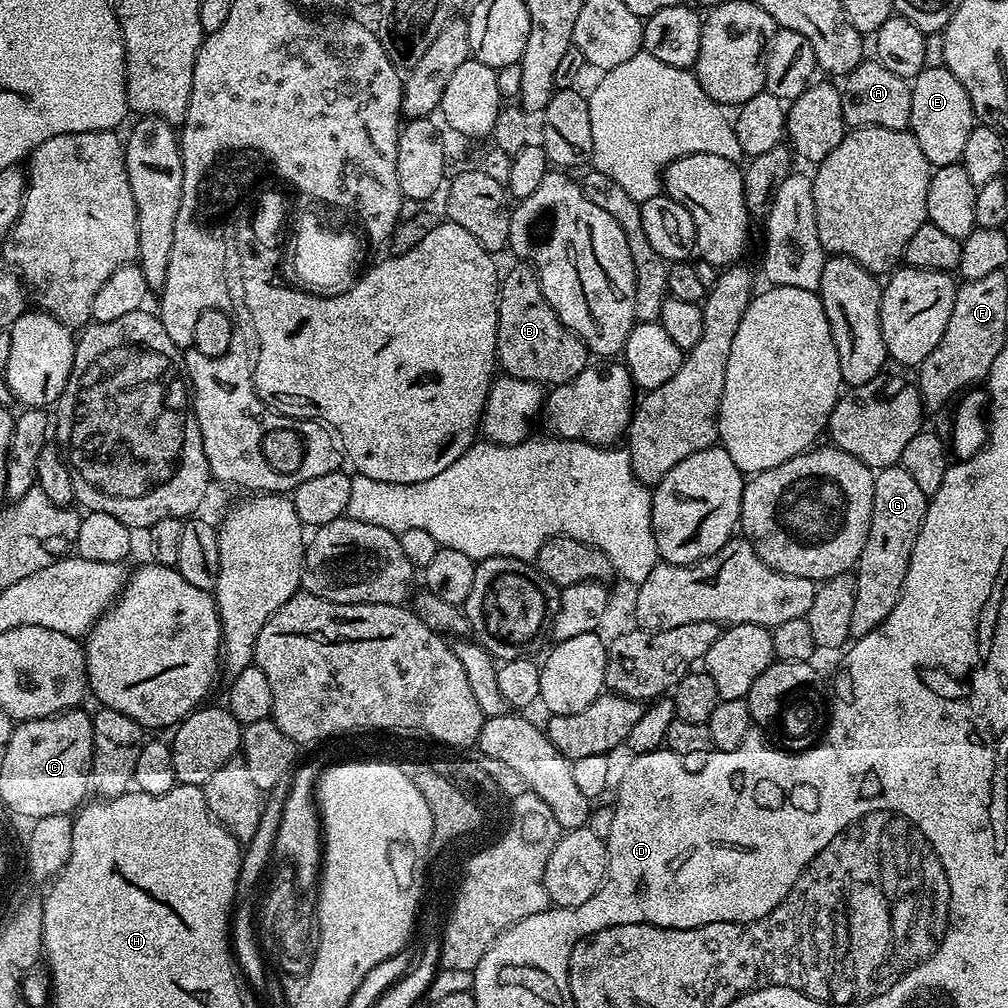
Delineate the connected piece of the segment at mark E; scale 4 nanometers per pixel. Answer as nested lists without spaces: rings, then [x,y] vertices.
[[[926,66],[914,77],[911,86],[908,128],[922,154],[926,154],[933,169],[959,164],[962,150],[966,150],[966,142],[970,139],[970,130],[978,123],[966,86],[962,86],[962,82],[958,82],[958,78],[943,66]]]

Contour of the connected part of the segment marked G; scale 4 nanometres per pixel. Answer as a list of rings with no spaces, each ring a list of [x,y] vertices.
[[[899,466],[879,469],[875,473],[874,506],[870,518],[870,534],[866,534],[866,546],[862,546],[860,561],[856,563],[854,575],[856,577],[856,593],[854,594],[854,614],[850,617],[850,637],[861,640],[870,630],[874,630],[898,606],[898,598],[902,594],[902,586],[906,582],[906,570],[910,566],[910,558],[914,550],[914,542],[918,538],[918,530],[924,521],[928,509],[929,497],[922,494],[922,490],[914,483],[914,478],[906,474],[906,470]]]

